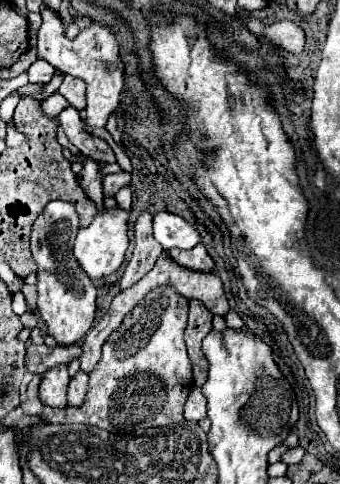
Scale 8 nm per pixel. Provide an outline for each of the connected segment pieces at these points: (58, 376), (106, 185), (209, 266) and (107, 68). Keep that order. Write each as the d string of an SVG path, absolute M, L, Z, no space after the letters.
M65 364L49 368L43 374L43 380L41 380L41 386L39 386L41 400L47 406L55 406L55 408L67 406L67 384L69 384L69 374L67 374Z
M119 172L119 174L107 174L103 180L103 194L105 198L111 198L117 194L119 188L123 188L125 184L131 182L131 174L127 172Z
M199 242L195 248L187 250L187 252L183 252L183 250L175 248L175 250L171 250L169 254L171 254L171 258L173 258L177 264L181 264L181 266L187 266L187 268L193 268L193 270L211 272L211 270L215 268L215 262L213 262L213 258L209 256L209 252L207 252L205 244L201 244L201 242Z
M41 8L43 24L39 28L37 38L37 56L45 58L53 68L81 76L87 82L87 106L85 106L85 124L89 128L101 128L105 126L107 118L117 110L121 102L121 90L123 90L123 62L119 58L119 44L115 40L113 30L107 24L93 22L79 30L75 38L67 38L67 26L61 16L55 16L55 12L47 12L47 8Z

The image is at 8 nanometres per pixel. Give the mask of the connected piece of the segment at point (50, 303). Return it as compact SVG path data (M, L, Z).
M49 202L31 230L31 252L37 264L37 308L57 344L79 342L93 324L97 290L73 256L73 240L79 232L79 214L71 202Z

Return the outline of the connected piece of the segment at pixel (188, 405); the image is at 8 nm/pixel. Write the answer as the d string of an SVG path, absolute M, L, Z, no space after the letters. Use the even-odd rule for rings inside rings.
M193 388L187 402L185 402L185 420L191 420L191 422L199 422L203 420L207 414L207 408L205 408L205 400L203 400L203 394L201 394L201 388Z

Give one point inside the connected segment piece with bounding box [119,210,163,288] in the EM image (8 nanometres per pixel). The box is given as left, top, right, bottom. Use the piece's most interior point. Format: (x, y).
(147, 249)

